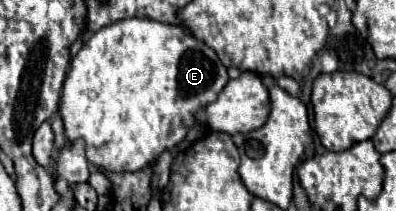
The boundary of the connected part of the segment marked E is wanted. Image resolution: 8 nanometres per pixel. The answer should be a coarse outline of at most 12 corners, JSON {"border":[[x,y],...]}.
{"border":[[184,27],[96,31],[62,87],[68,141],[140,171],[228,73]]}

